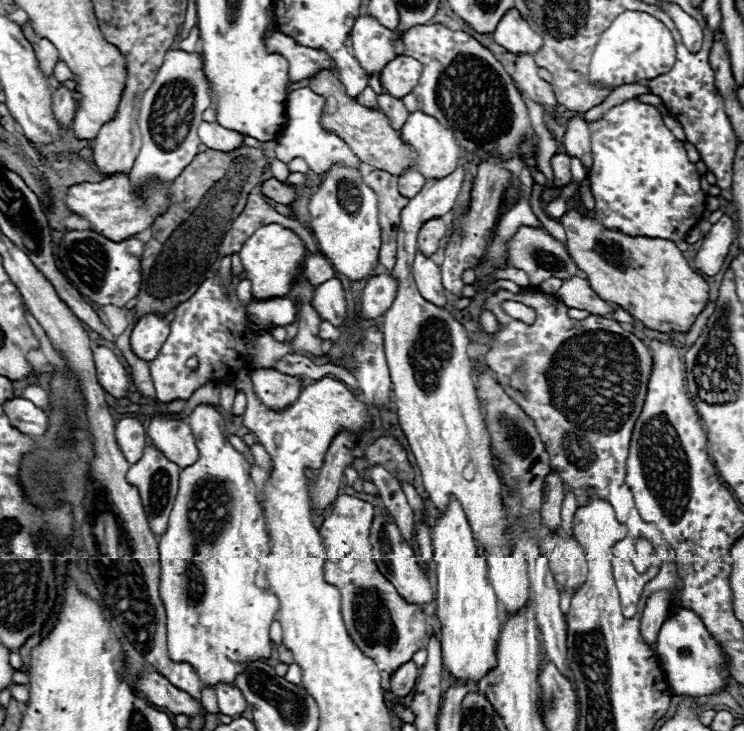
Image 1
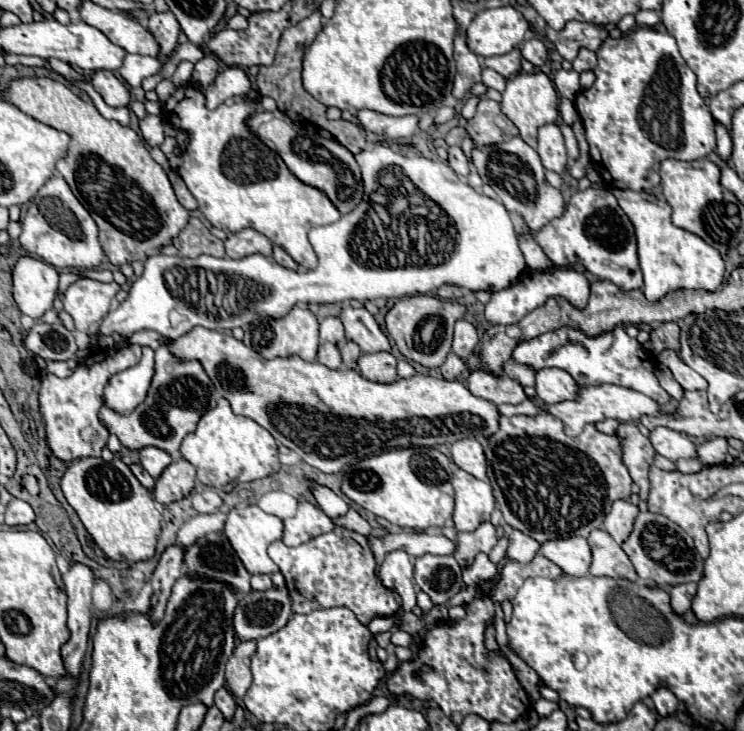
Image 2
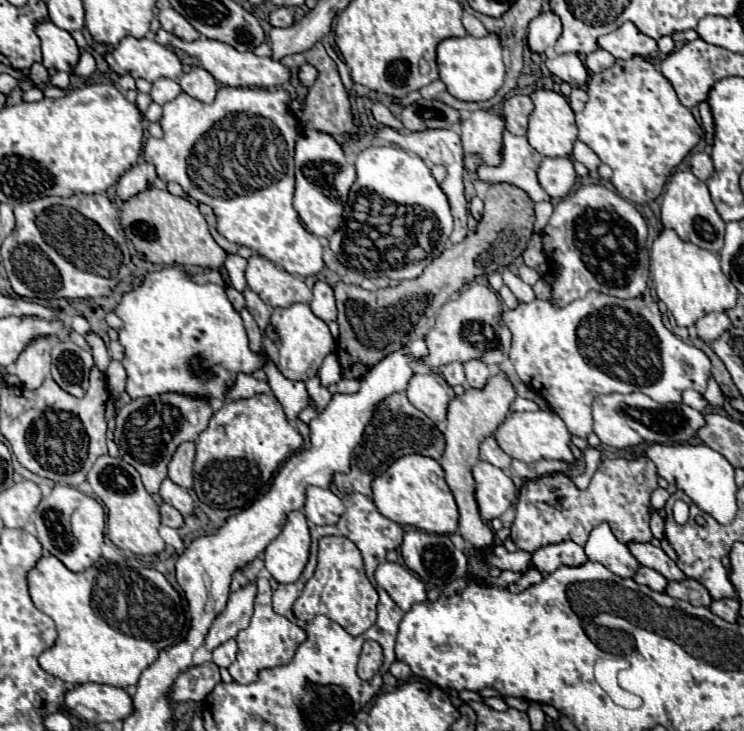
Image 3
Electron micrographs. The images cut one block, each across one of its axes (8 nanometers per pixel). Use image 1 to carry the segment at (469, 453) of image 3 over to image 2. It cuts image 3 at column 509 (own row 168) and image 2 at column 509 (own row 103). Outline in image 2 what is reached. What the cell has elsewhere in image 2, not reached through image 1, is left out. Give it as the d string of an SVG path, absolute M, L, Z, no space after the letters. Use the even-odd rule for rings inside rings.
M490 326L486 330L486 334L482 336L482 362L488 364L486 370L490 370L492 374L500 374L502 372L502 364L512 358L514 346L516 346L516 340L504 334L504 326Z

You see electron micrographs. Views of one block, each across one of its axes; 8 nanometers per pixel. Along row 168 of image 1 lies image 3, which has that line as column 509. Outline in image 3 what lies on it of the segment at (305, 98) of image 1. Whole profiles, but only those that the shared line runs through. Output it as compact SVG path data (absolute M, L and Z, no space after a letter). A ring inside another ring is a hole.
M590 290L584 298L562 308L550 300L518 304L516 310L504 312L502 320L512 332L510 362L516 376L548 402L548 406L564 420L572 436L586 438L592 432L592 400L602 394L644 392L656 402L682 402L684 390L696 390L700 394L706 392L710 376L708 356L682 342L662 324L660 310L654 300L622 300Z

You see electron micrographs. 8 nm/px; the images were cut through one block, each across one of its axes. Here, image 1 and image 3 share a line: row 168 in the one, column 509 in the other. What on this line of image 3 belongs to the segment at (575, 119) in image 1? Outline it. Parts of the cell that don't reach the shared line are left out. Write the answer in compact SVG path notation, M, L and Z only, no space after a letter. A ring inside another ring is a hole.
M532 570L532 572L524 574L518 582L510 584L510 586L508 586L508 590L510 590L510 592L522 592L522 590L526 590L526 588L530 588L530 586L534 586L534 584L542 582L542 578L544 578L544 576L542 576L538 570Z

